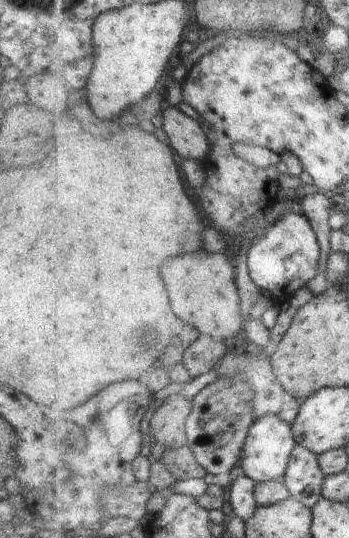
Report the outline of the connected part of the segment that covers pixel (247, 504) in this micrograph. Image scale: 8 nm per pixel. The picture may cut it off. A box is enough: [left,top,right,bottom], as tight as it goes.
[230,475,260,522]

